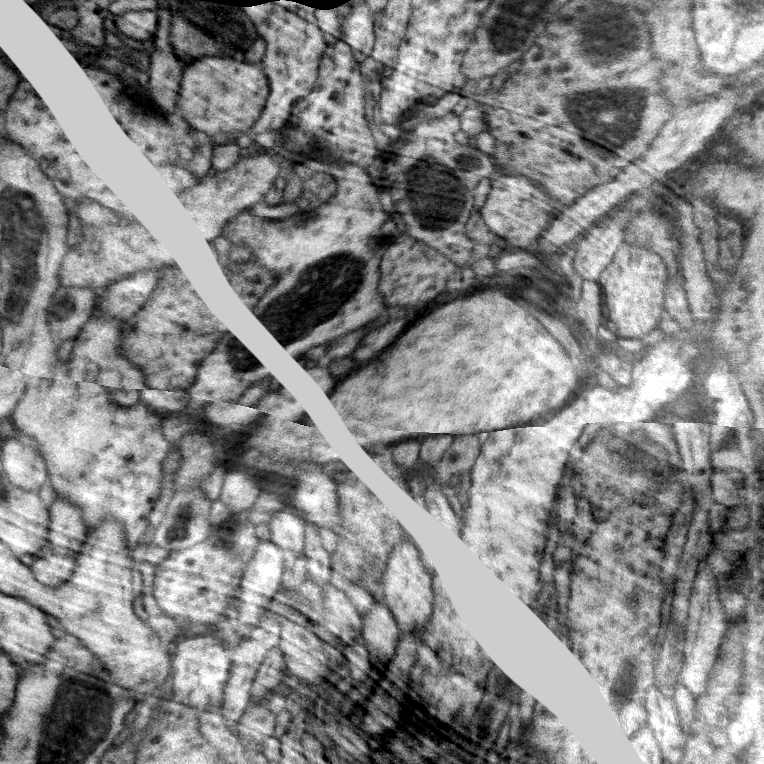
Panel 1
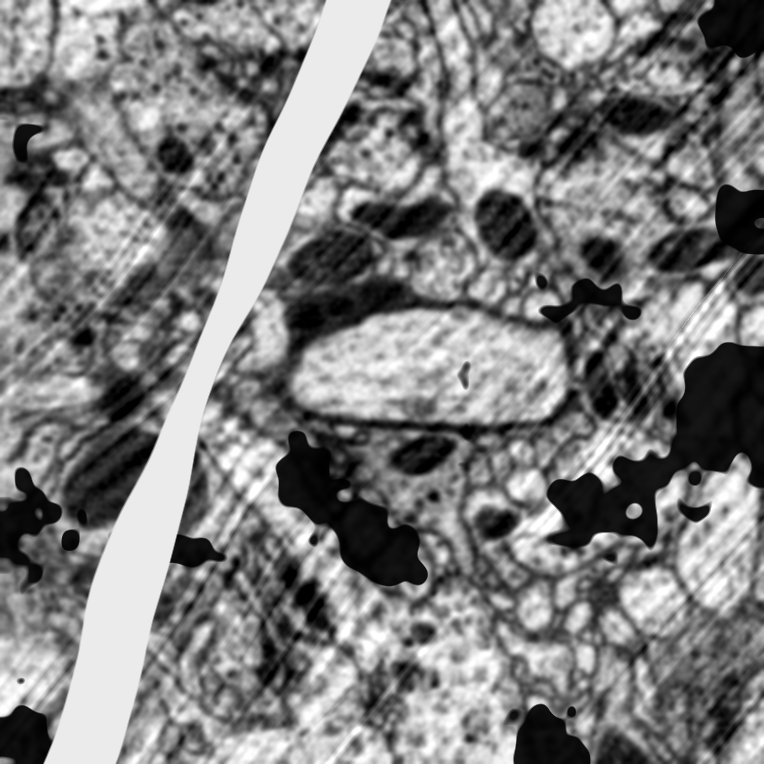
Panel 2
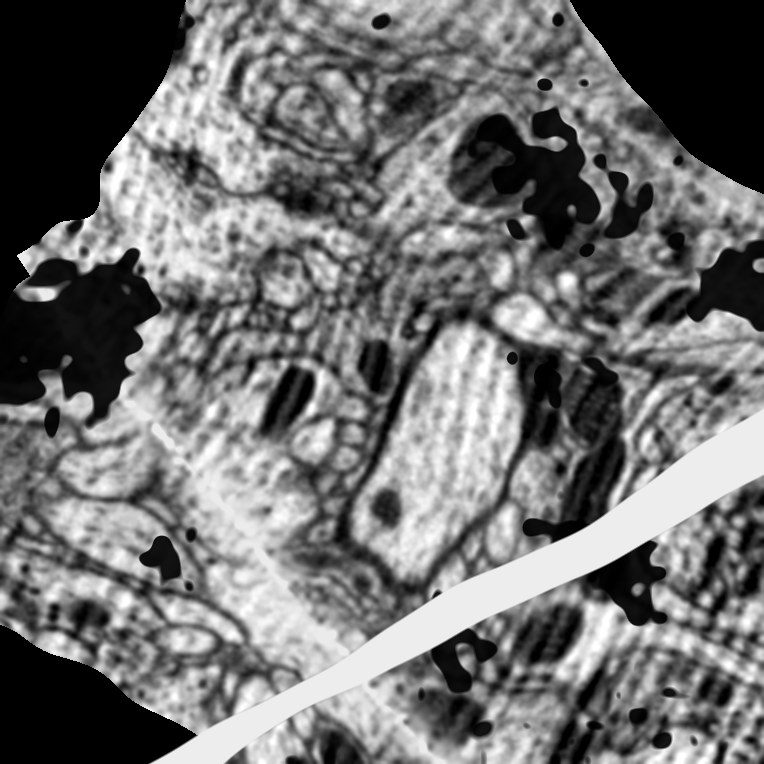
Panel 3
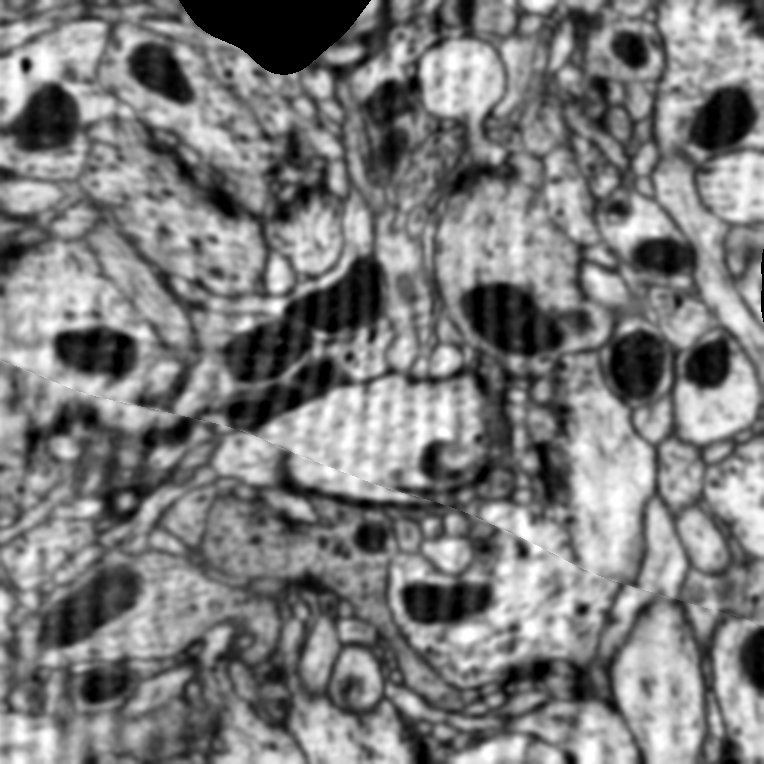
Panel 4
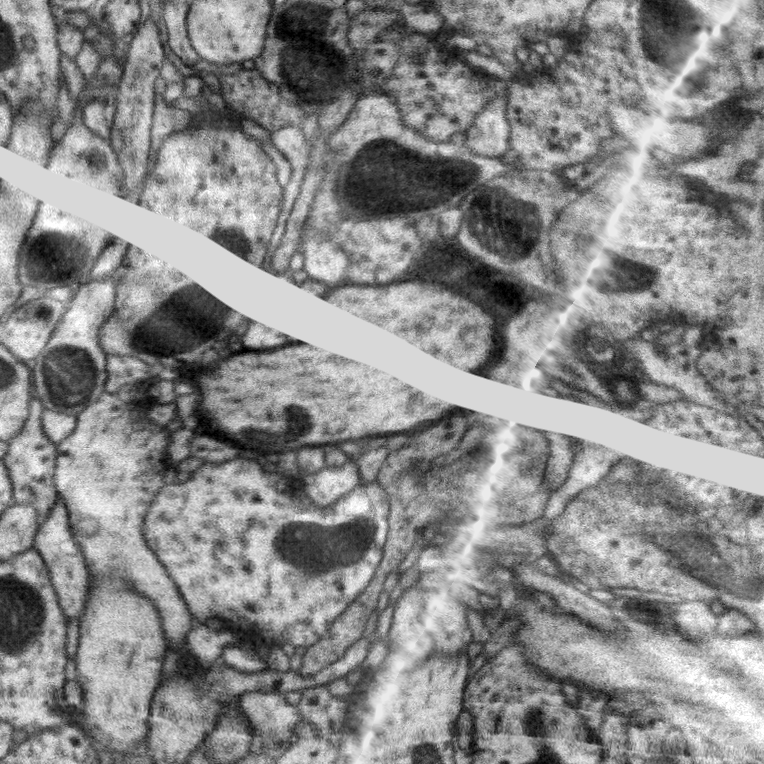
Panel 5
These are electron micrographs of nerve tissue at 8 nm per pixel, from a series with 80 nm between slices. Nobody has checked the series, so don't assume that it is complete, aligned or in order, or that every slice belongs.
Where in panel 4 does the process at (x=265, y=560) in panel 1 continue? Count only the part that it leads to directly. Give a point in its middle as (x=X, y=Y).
(x=454, y=556)

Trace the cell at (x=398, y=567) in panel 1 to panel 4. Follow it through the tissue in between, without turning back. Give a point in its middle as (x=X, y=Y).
(x=358, y=681)

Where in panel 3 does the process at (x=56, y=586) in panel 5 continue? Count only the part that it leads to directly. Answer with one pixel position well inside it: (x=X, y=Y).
(x=177, y=610)

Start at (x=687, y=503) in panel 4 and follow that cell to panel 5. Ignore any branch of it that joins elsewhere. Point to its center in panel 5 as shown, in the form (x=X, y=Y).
(x=29, y=457)

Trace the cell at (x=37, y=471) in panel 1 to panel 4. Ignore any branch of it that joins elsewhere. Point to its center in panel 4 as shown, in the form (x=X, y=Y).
(x=654, y=422)

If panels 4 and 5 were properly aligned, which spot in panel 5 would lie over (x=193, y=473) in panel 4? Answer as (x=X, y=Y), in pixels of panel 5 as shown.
(x=573, y=368)

